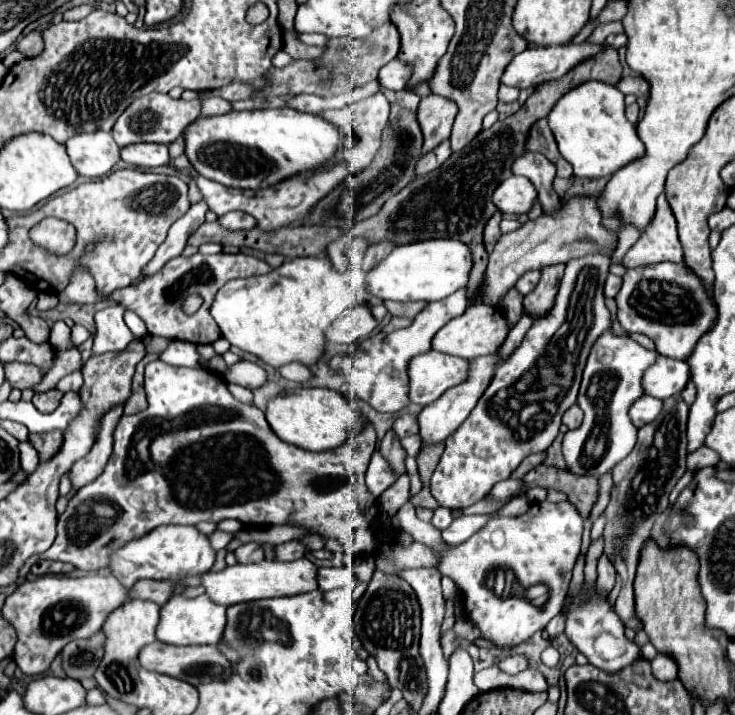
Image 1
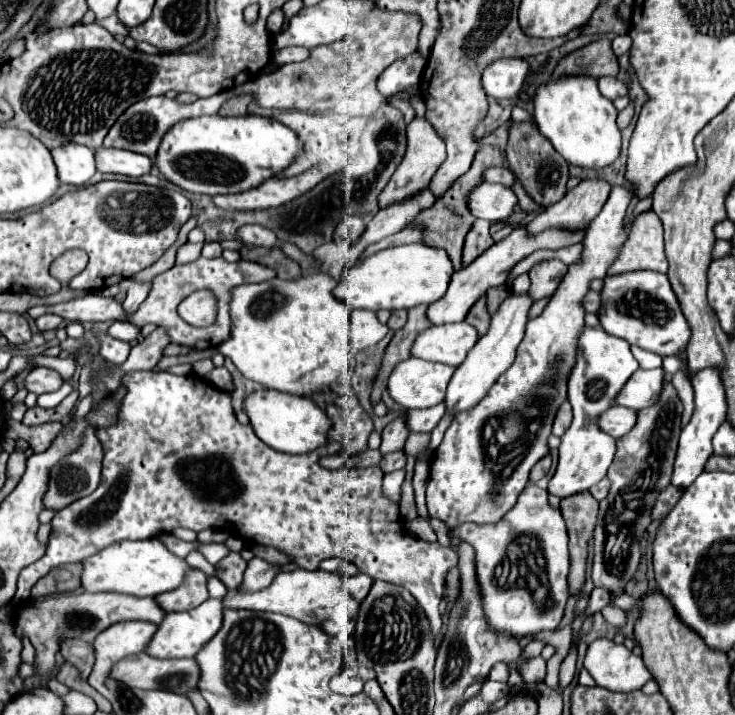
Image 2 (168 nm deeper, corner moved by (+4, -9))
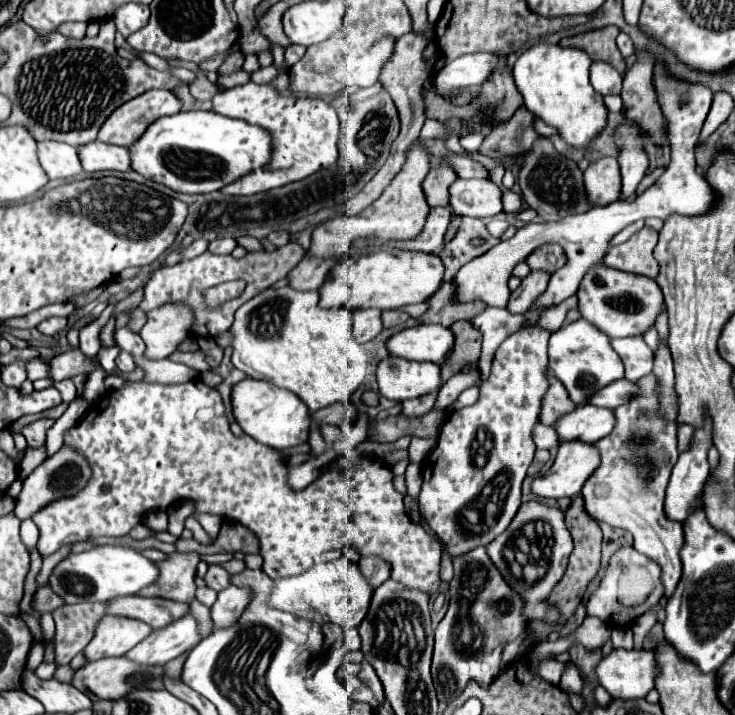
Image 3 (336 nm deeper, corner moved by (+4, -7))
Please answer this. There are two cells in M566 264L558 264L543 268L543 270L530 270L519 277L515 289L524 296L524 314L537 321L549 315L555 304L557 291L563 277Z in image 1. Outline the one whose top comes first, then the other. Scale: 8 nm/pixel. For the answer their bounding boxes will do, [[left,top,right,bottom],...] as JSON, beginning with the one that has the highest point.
[[524,264,566,321],[514,270,540,296]]

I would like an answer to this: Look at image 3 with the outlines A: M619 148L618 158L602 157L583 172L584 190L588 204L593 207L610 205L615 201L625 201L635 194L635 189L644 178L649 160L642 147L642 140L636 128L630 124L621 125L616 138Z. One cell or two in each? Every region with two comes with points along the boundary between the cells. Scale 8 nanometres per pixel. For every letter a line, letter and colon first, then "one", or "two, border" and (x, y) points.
A: two, border (618, 158), (620, 174), (618, 200)

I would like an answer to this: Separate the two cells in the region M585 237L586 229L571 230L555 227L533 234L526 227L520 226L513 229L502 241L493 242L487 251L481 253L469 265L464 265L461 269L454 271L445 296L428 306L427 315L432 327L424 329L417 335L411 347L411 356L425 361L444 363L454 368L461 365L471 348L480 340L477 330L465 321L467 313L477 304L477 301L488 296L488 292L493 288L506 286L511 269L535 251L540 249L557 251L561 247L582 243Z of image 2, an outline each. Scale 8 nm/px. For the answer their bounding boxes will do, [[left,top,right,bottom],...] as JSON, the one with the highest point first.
[[428,226,586,325],[411,320,478,368]]

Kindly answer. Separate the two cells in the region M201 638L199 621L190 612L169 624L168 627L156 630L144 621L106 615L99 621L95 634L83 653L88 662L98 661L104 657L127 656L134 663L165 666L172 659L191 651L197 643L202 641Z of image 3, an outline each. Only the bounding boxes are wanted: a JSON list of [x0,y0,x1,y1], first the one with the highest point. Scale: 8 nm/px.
[[126,612,202,666],[83,615,152,662]]

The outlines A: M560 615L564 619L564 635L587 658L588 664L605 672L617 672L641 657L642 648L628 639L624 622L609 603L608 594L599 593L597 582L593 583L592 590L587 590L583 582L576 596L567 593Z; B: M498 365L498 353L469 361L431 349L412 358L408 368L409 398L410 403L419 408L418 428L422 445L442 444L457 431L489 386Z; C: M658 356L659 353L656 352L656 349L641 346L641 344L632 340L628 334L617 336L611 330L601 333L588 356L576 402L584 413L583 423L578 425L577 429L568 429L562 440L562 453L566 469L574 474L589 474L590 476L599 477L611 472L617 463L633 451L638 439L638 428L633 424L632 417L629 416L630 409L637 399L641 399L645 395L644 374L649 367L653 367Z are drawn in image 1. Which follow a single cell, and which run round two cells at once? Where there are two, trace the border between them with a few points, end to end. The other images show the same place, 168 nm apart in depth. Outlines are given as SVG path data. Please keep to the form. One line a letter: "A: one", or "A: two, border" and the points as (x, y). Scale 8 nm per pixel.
A: one
B: two, border (470, 361), (471, 368), (463, 382), (451, 387), (433, 403), (419, 408)
C: one

